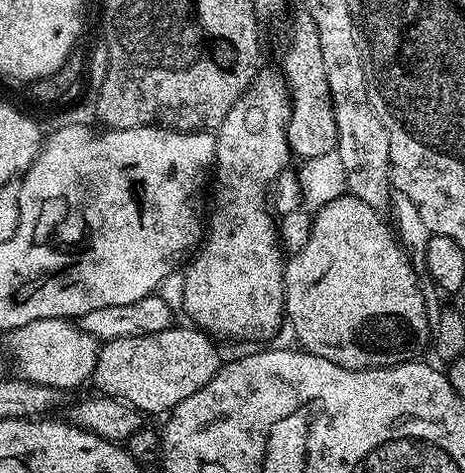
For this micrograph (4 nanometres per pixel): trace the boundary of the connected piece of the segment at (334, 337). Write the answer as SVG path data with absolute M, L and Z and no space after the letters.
M350 193L337 197L337 201L329 201L329 205L318 208L314 212L311 220L311 235L308 237L305 247L287 259L283 269L285 319L289 327L291 323L296 337L299 338L298 346L311 355L325 357L325 361L333 361L333 365L341 365L345 369L354 371L371 371L374 367L395 367L399 363L410 363L418 356L415 354L422 347L426 348L429 343L429 315L427 319L427 307L423 304L423 291L419 288L420 276L416 274L407 252L400 246L396 232L390 226L387 228L383 217L380 212L365 205L365 201L361 201Z

